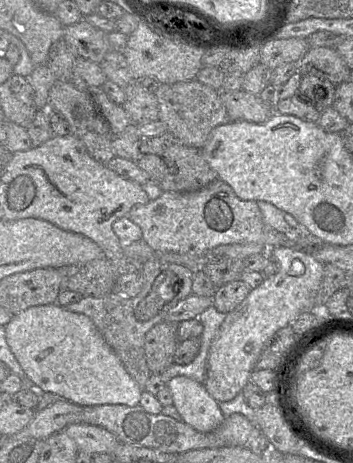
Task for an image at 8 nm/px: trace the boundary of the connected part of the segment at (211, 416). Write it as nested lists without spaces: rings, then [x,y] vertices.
[[[176,376],[167,382],[173,405],[182,421],[195,430],[209,433],[224,422],[218,402],[211,397],[202,383],[185,376]]]

